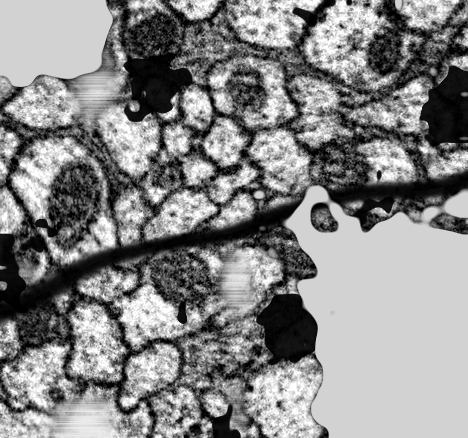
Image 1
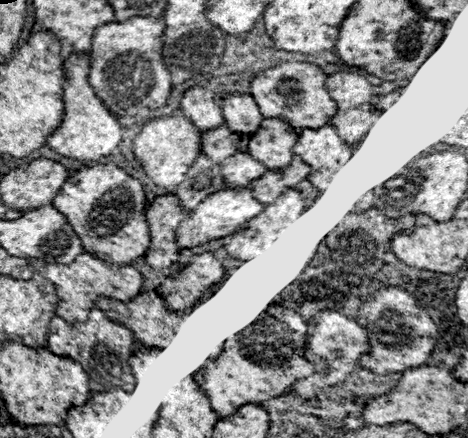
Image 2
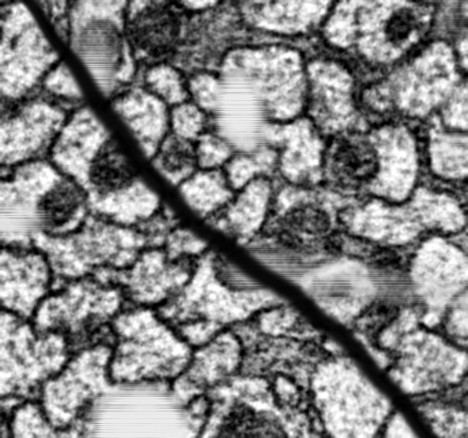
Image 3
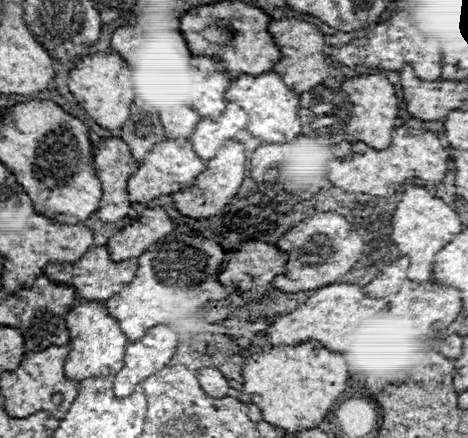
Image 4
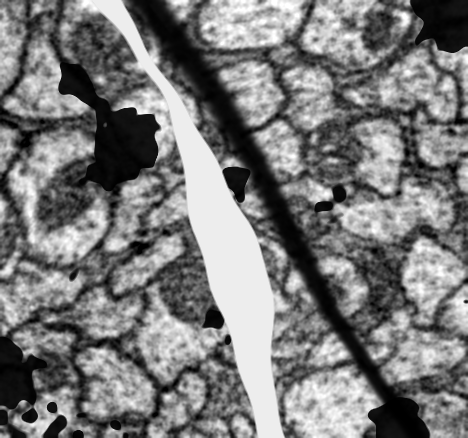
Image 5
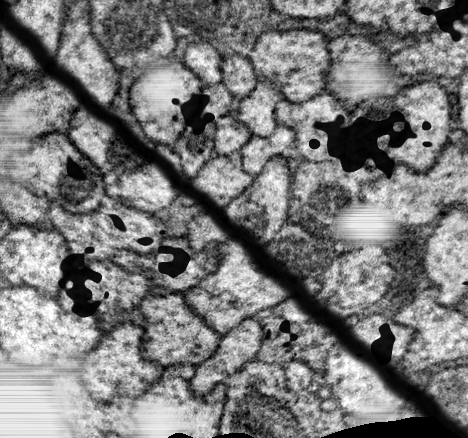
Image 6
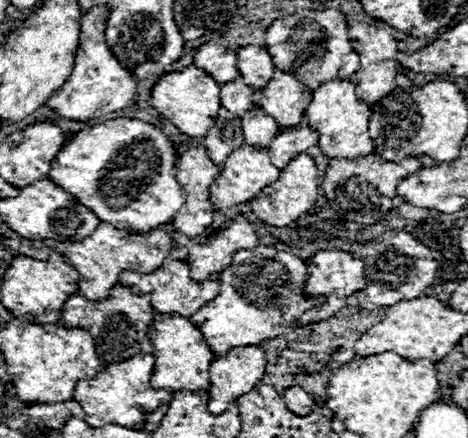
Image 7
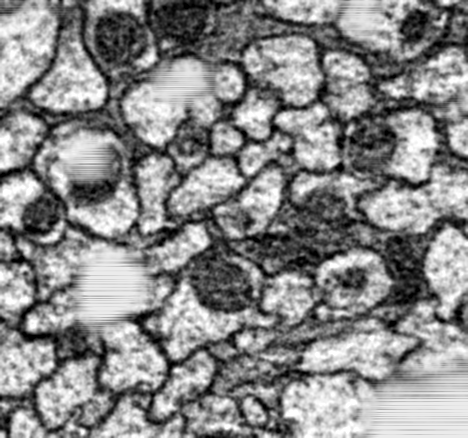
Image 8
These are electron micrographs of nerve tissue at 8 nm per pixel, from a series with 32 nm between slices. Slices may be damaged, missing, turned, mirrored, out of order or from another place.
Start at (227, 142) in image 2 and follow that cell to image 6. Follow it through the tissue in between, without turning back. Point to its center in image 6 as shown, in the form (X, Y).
(215, 102)

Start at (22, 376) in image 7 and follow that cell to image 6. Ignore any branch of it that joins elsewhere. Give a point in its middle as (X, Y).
(34, 331)

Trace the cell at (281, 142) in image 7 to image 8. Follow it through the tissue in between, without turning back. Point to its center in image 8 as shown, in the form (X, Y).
(254, 156)

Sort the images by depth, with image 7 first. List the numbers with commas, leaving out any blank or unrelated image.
7, 1, 2, 4, 5, 8, 3, 6

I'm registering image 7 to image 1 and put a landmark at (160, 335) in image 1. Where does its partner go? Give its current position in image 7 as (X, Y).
(242, 340)

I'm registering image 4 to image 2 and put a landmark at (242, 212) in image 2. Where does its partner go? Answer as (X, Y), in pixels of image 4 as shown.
(188, 168)

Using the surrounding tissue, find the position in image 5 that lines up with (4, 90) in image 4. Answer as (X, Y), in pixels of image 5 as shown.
(31, 116)

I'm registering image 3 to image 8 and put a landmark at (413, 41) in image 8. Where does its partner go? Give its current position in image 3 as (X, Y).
(399, 40)

